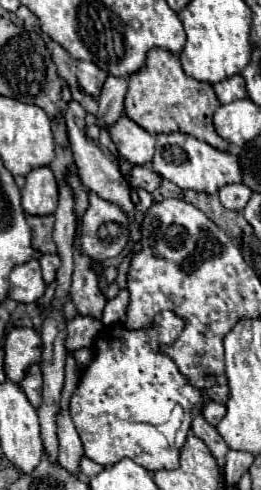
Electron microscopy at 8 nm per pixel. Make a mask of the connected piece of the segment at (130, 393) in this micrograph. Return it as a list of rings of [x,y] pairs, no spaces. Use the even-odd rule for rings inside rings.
[[[163,310],[149,328],[129,330],[121,322],[101,328],[101,334],[93,340],[93,358],[79,370],[79,384],[69,400],[69,412],[87,458],[101,466],[113,466],[121,458],[131,458],[151,472],[175,470],[179,466],[183,436],[179,444],[169,444],[157,426],[169,420],[175,404],[181,404],[195,418],[207,402],[205,394],[191,386],[177,364],[161,350],[163,344],[171,346],[179,338],[183,326],[185,318],[181,314]]]

